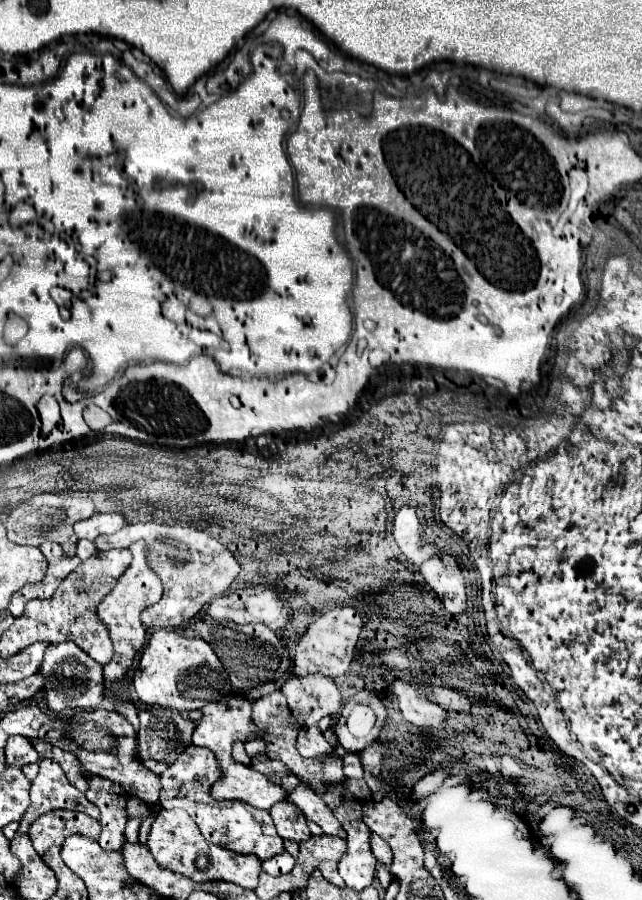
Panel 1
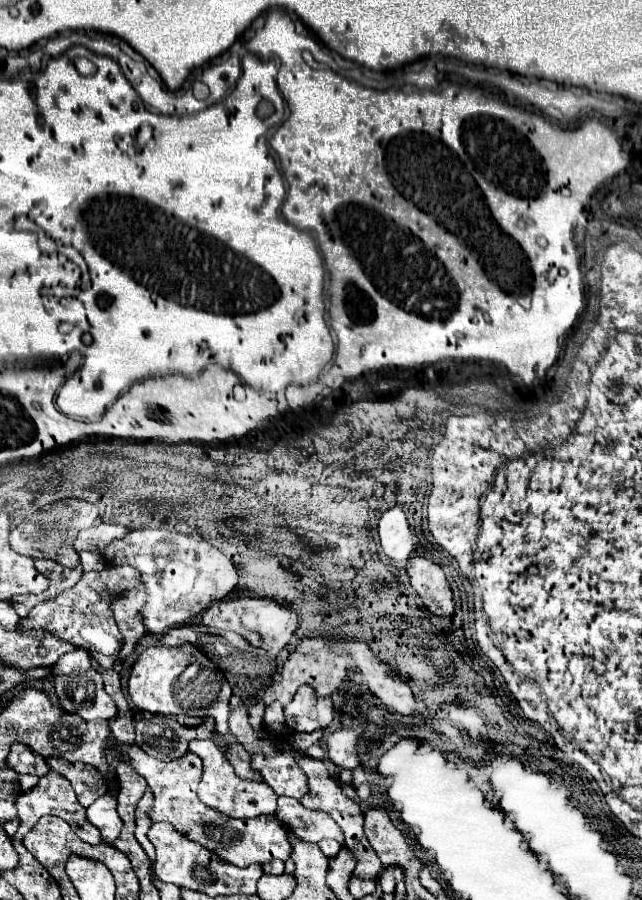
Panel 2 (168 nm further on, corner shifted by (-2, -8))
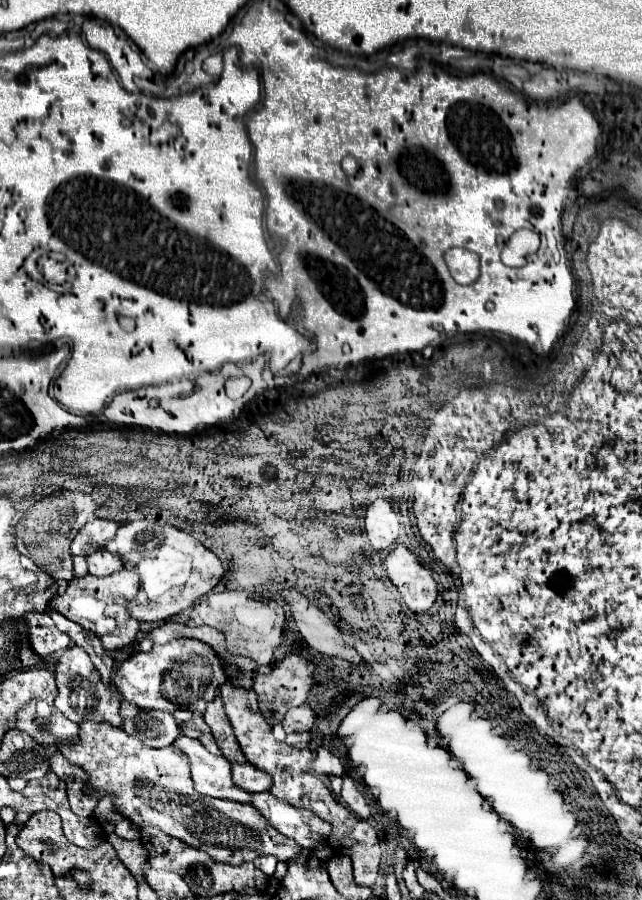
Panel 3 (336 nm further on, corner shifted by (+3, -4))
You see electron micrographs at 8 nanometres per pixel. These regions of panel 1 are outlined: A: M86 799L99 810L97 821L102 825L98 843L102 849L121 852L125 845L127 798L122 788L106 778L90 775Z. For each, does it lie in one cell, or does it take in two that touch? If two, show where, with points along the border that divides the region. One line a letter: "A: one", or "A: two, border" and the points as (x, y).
A: one

